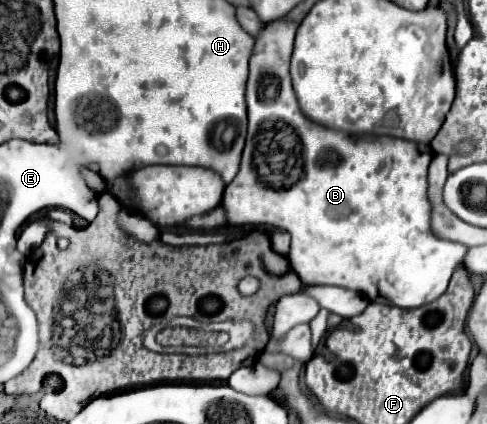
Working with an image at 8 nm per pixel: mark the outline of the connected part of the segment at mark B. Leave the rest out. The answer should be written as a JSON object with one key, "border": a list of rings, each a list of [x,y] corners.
{"border":[[[277,19],[273,23],[267,23],[261,33],[255,37],[253,45],[253,55],[249,59],[249,81],[247,81],[247,113],[249,113],[249,127],[247,127],[247,143],[241,159],[241,169],[235,175],[235,179],[225,187],[221,207],[227,213],[227,223],[229,225],[261,225],[261,227],[277,227],[283,231],[289,231],[291,235],[290,251],[287,255],[291,269],[299,275],[303,285],[337,285],[345,287],[357,293],[367,295],[369,301],[381,301],[387,305],[403,307],[403,309],[413,309],[421,307],[425,303],[435,301],[441,297],[449,285],[449,279],[453,271],[463,265],[465,253],[469,251],[467,245],[461,245],[457,241],[445,241],[433,233],[429,227],[431,221],[431,205],[427,197],[427,169],[433,159],[433,153],[427,145],[419,145],[407,139],[395,139],[395,137],[371,137],[371,139],[357,139],[351,135],[345,135],[341,131],[333,131],[327,127],[321,127],[313,121],[309,121],[295,99],[293,87],[291,87],[291,77],[289,77],[289,59],[293,51],[293,39],[297,33],[297,23],[291,19]]]}

